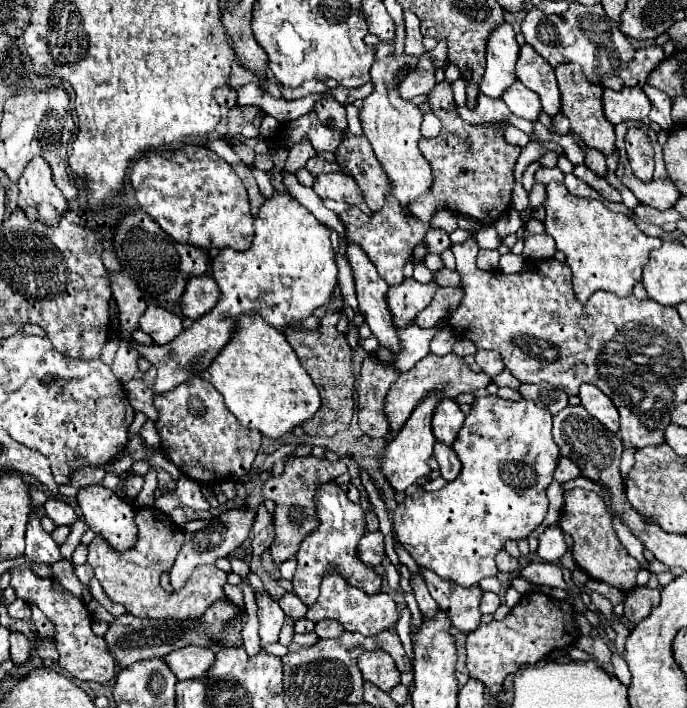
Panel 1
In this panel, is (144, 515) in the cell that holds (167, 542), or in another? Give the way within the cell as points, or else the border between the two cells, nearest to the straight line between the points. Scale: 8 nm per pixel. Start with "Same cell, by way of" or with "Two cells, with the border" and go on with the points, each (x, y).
Same cell, by way of (160, 536)

